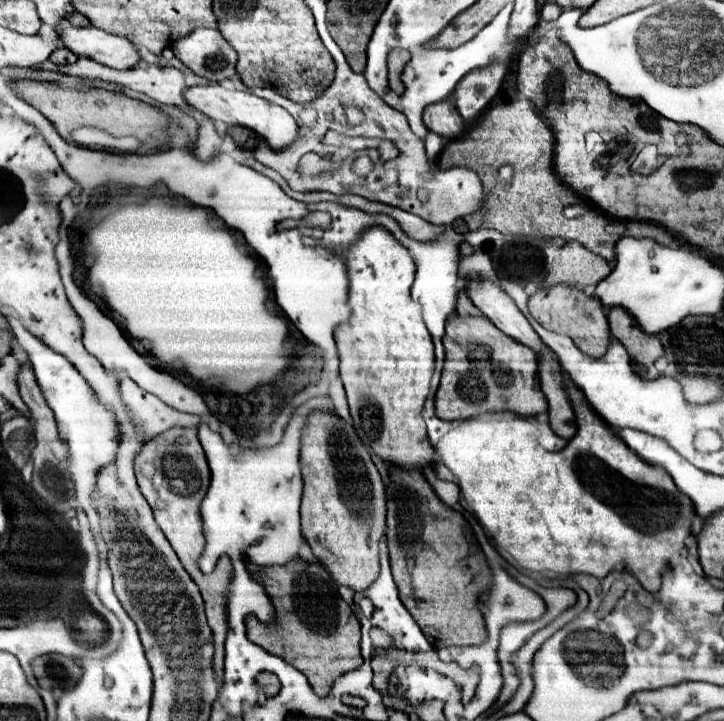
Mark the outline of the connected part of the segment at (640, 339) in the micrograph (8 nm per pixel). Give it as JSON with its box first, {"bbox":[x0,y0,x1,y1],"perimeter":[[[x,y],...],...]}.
{"bbox":[609,307,661,379],"perimeter":[[[611,307],[609,327],[611,327],[611,333],[631,353],[635,373],[639,373],[645,379],[655,379],[661,375],[661,371],[657,371],[657,367],[655,367],[655,361],[661,355],[653,355],[653,349],[659,343],[659,339],[653,339],[657,335],[645,333],[639,327],[639,323],[635,321],[635,317],[631,313],[627,313],[623,307]]]}

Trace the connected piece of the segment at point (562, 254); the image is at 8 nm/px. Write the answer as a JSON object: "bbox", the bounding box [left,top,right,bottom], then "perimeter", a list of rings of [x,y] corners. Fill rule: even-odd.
{"bbox":[541,239,611,285],"perimeter":[[[547,239],[541,241],[541,251],[545,255],[547,267],[545,285],[597,285],[611,273],[609,263],[593,251],[587,251],[587,247],[583,247],[581,243],[567,243],[565,239]]]}

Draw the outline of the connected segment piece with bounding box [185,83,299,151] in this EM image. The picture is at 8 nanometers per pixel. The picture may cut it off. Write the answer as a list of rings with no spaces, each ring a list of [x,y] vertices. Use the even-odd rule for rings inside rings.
[[[219,83],[217,85],[197,85],[197,87],[191,87],[185,91],[185,99],[191,107],[199,109],[213,121],[221,121],[225,125],[241,125],[241,127],[255,131],[275,151],[285,149],[291,143],[295,143],[295,139],[299,139],[299,125],[287,109],[283,109],[275,103],[269,103],[249,91],[229,91],[229,89],[221,87]]]

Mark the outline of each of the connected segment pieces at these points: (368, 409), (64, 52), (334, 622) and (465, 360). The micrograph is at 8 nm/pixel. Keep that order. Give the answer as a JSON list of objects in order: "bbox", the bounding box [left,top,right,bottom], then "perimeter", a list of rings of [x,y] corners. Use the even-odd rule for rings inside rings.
[{"bbox":[335,227,435,469],"perimeter":[[[369,227],[345,251],[345,267],[349,275],[347,305],[351,307],[351,315],[345,323],[337,325],[335,343],[353,427],[363,445],[385,461],[397,463],[405,469],[421,467],[425,463],[431,465],[435,461],[435,451],[427,439],[421,409],[429,395],[429,381],[435,371],[435,353],[431,335],[421,317],[421,307],[409,295],[415,275],[415,261],[385,227]]]},{"bbox":[49,49,77,65],"perimeter":[[[55,49],[49,59],[51,59],[53,63],[57,63],[57,65],[63,65],[63,63],[75,63],[75,61],[77,61],[77,55],[71,53],[69,49]]]},{"bbox":[247,559,363,697],"perimeter":[[[291,559],[285,565],[253,565],[251,575],[255,581],[259,581],[261,577],[265,589],[269,589],[269,595],[277,597],[279,603],[273,603],[273,621],[277,625],[265,625],[257,621],[255,615],[247,617],[247,637],[255,645],[263,647],[269,653],[275,653],[277,657],[285,659],[295,669],[299,669],[319,697],[331,691],[333,681],[339,675],[357,669],[363,663],[359,651],[359,619],[355,617],[351,607],[341,599],[341,595],[337,593],[337,583],[321,563]]]},{"bbox":[435,315,547,421],"perimeter":[[[451,315],[443,345],[445,367],[435,395],[437,417],[453,421],[485,411],[511,411],[523,417],[547,413],[547,399],[537,375],[537,353],[499,331],[487,317]]]}]

